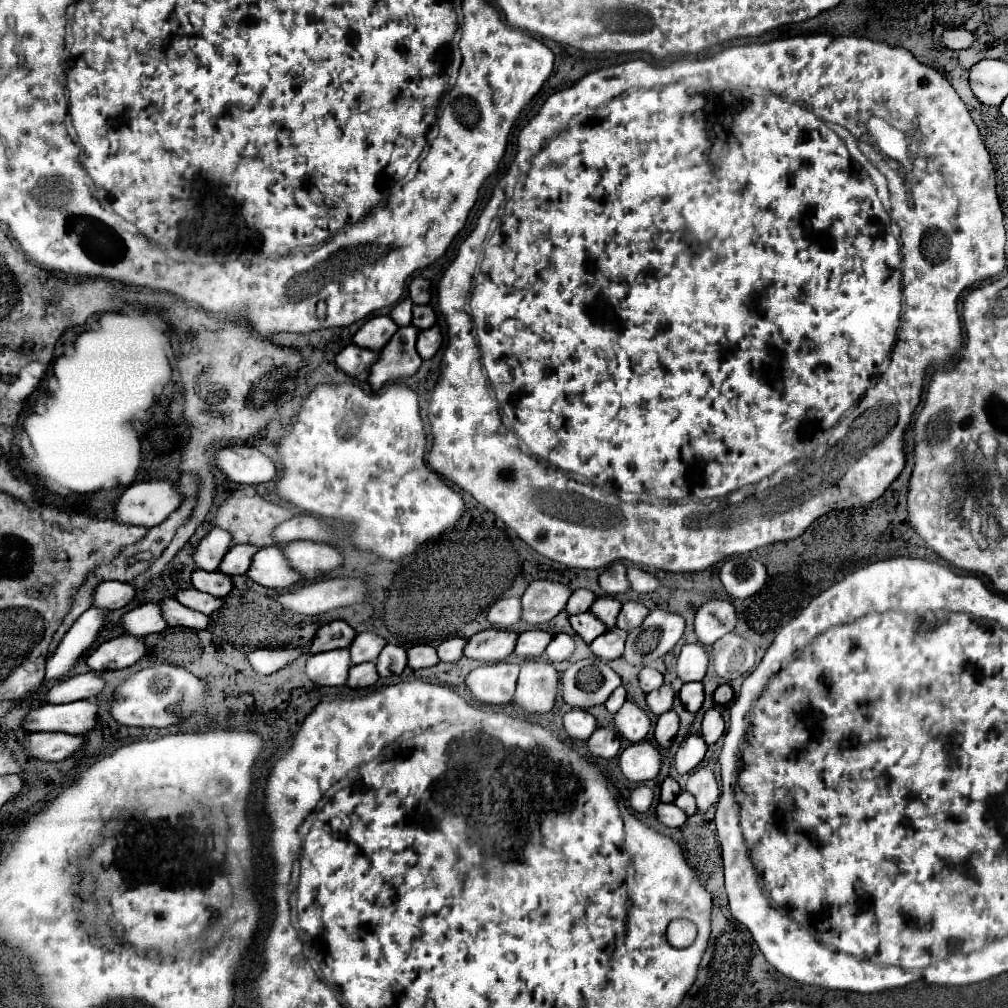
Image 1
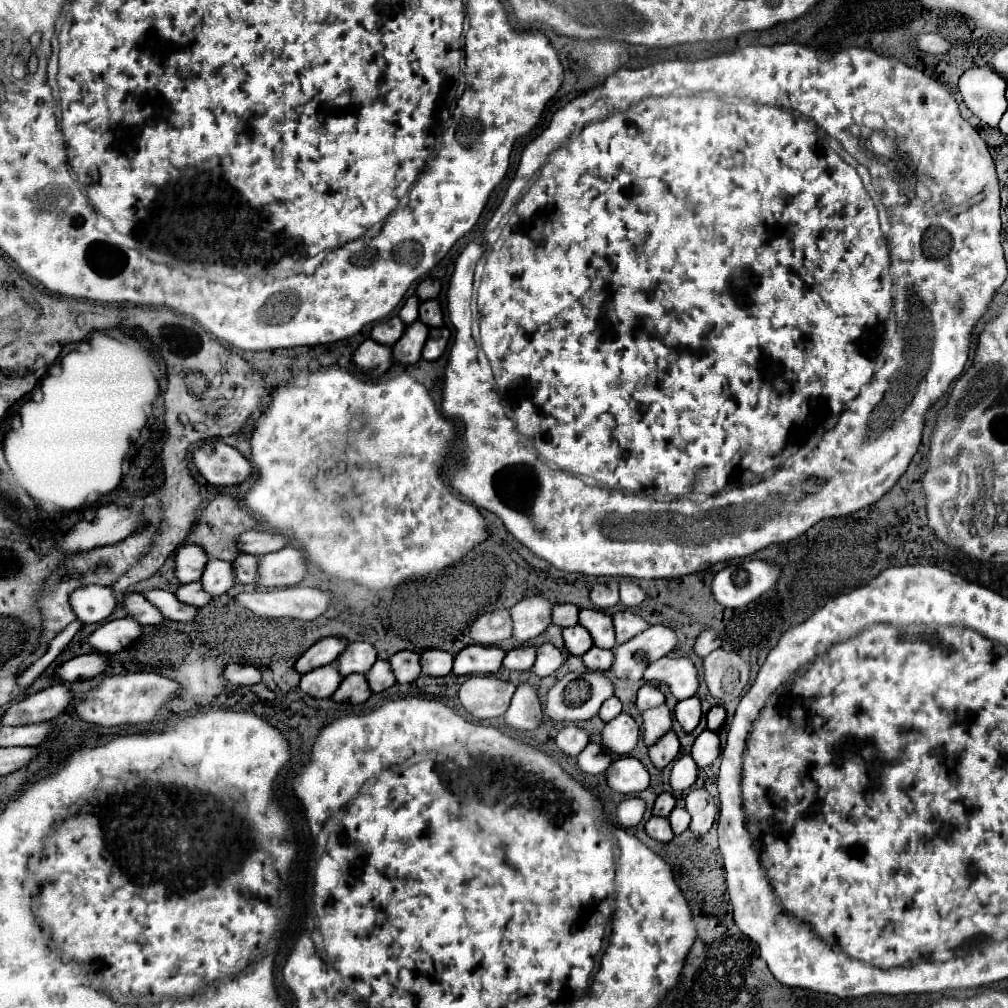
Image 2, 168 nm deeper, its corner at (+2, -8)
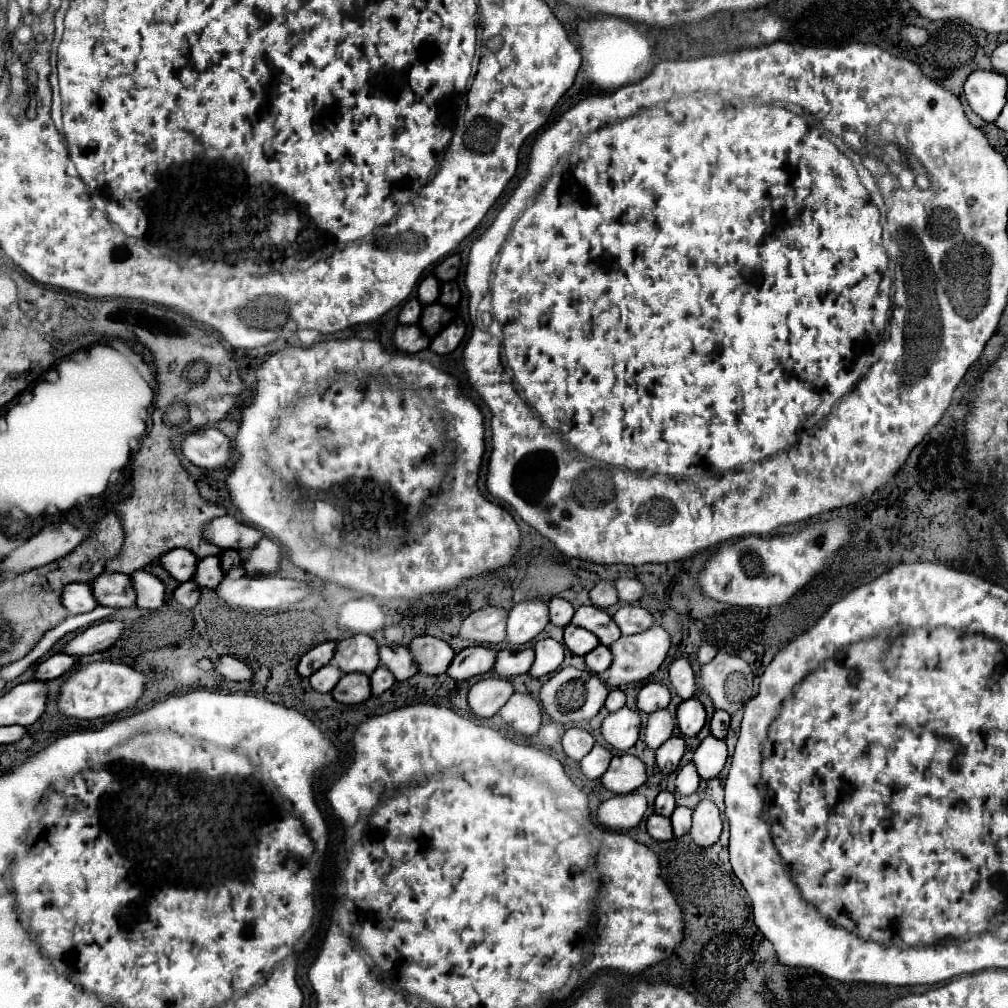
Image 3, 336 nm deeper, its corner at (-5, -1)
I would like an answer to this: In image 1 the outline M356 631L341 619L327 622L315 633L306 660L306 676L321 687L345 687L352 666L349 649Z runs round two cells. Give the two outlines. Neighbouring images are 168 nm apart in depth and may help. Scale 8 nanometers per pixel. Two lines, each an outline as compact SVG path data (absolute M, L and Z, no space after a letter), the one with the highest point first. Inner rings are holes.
M341 619L327 622L315 633L311 645L305 649L309 654L348 648L356 638L356 631Z
M336 649L309 654L306 660L306 676L321 687L345 687L352 666L349 649Z

